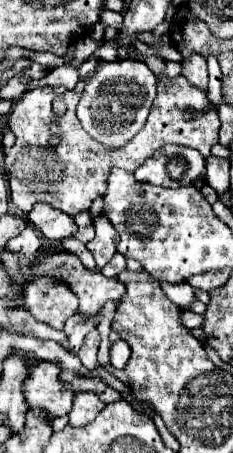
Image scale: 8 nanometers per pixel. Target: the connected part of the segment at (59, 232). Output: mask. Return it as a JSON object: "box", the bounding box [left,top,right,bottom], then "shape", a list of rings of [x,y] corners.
{"box":[29,204,75,240],"shape":[[[35,204],[35,208],[29,212],[29,220],[49,240],[63,240],[67,236],[73,236],[75,232],[73,218],[51,208],[49,204]]]}

